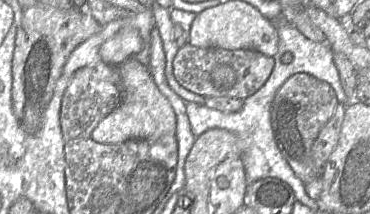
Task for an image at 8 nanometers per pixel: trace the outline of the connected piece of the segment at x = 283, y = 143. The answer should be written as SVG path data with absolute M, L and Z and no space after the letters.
M307 73L289 77L277 91L271 105L271 126L277 146L296 176L304 184L322 178L322 169L316 166L312 145L323 126L333 116L339 104L334 89L325 81Z

